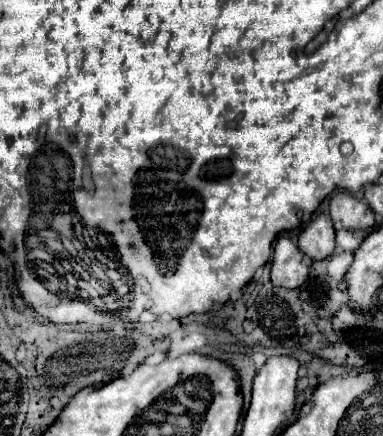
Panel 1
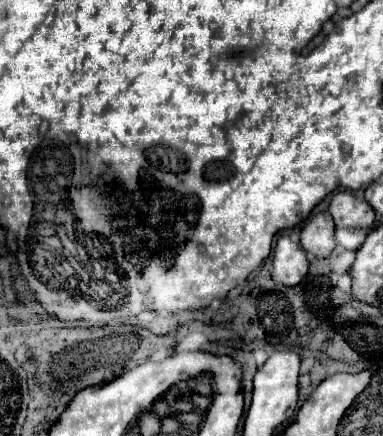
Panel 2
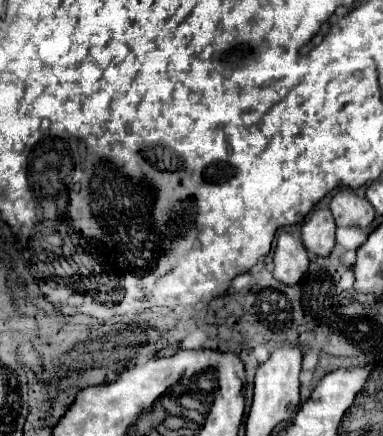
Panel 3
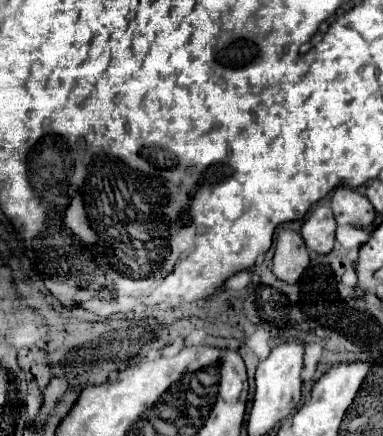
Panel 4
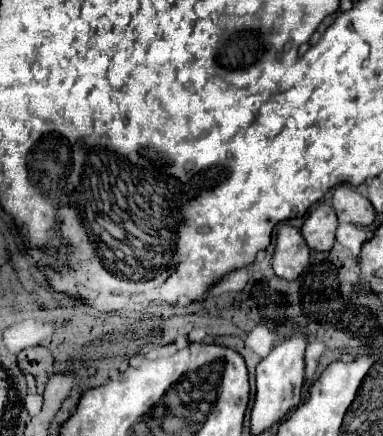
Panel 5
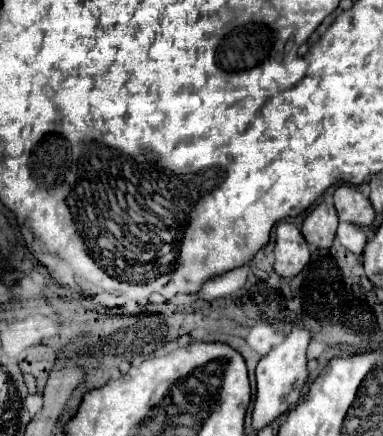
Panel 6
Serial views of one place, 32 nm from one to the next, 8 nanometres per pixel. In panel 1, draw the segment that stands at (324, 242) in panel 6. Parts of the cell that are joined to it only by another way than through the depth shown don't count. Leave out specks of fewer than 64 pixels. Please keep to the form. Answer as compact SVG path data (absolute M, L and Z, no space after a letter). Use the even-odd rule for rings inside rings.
M316 214L300 234L300 250L316 260L328 258L334 250L334 226L328 214Z

